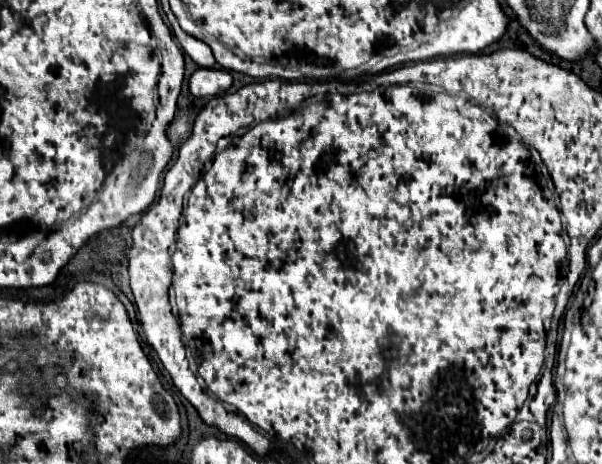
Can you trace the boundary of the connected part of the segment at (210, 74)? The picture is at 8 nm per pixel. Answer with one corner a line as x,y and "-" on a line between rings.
198,69
190,77
190,93
194,97
214,97
232,85
232,75
226,69

